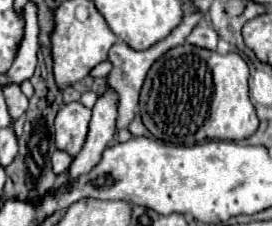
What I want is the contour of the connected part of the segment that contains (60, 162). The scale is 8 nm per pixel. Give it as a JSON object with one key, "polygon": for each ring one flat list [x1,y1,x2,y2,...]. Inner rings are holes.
{"polygon":[[55,151,55,155,53,155,53,171,59,175,59,173,63,173,69,165,71,165,71,161,73,161,73,157,71,155,67,155,65,151]]}

